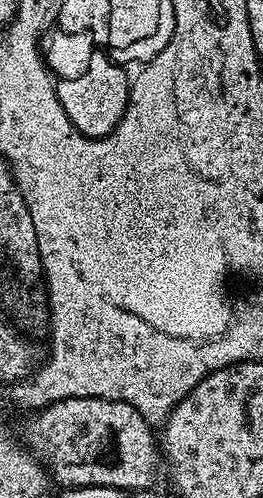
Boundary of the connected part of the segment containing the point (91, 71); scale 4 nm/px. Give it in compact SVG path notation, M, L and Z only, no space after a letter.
M95 51L80 77L62 79L56 82L55 92L61 101L63 112L69 117L76 132L84 138L100 139L110 133L127 108L130 95L130 78L122 66L114 62L110 56L101 51Z

